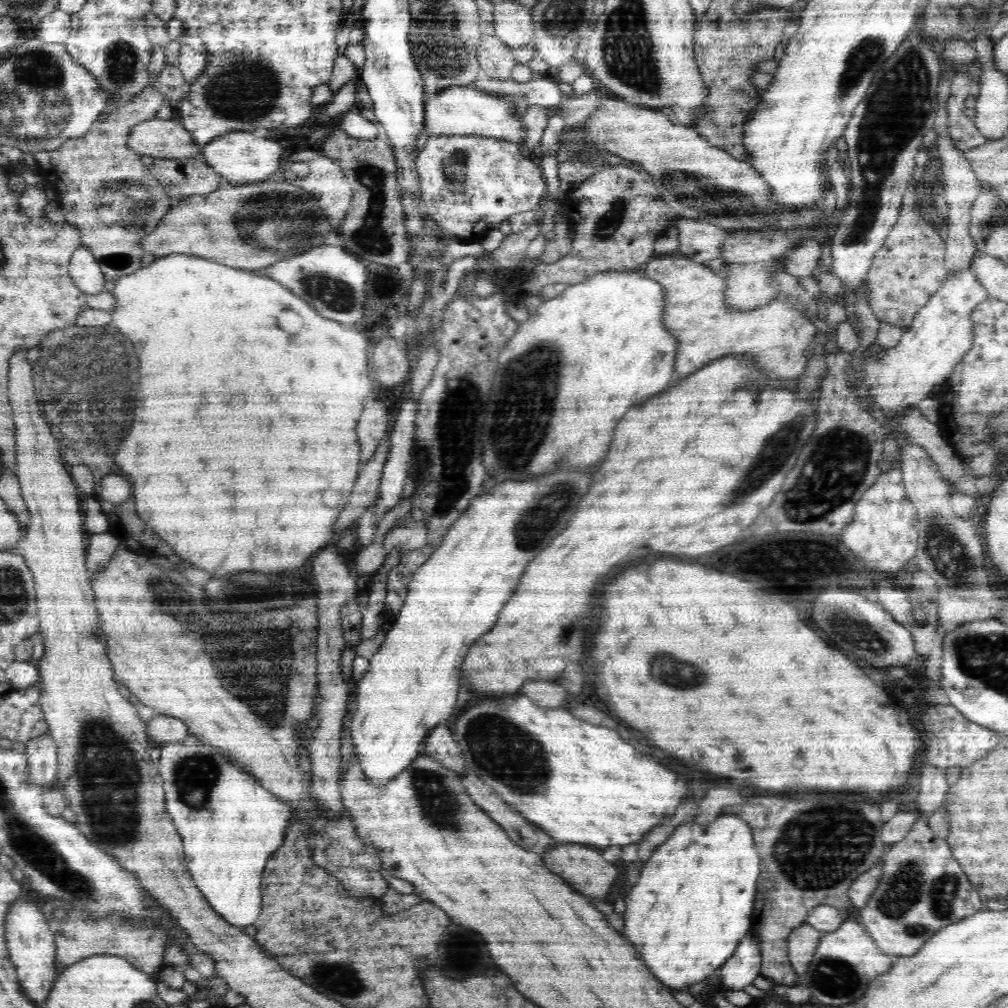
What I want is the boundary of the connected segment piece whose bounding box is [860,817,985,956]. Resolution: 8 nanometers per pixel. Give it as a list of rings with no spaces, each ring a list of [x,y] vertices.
[[[925,817],[918,818],[912,830],[902,840],[889,846],[890,850],[882,862],[884,876],[880,878],[880,884],[866,902],[866,906],[860,910],[860,918],[866,932],[878,942],[882,952],[890,956],[912,956],[924,946],[926,939],[942,927],[984,908],[985,899],[971,885],[960,863],[953,857],[947,840],[934,834]]]

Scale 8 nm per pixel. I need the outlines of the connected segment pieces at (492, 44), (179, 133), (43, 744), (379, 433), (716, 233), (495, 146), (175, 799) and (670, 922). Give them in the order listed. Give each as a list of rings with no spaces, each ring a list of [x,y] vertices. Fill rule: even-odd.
[[[481,33],[478,40],[477,58],[482,72],[495,80],[511,79],[512,70],[517,66],[512,50],[496,35]]]
[[[175,117],[170,120],[150,118],[130,129],[127,136],[130,150],[154,158],[201,158],[202,147],[198,146]]]
[[[44,733],[29,740],[25,753],[28,755],[28,781],[34,784],[44,784],[49,788],[55,786],[58,772],[58,753],[54,737]]]
[[[382,401],[366,402],[364,412],[358,420],[356,432],[362,446],[362,462],[368,462],[388,434],[388,411]]]
[[[675,215],[673,224],[679,232],[679,252],[686,259],[703,264],[721,258],[727,231],[704,221]]]
[[[478,134],[430,135],[414,160],[420,185],[418,191],[421,212],[438,222],[438,226],[446,230],[445,235],[454,236],[462,244],[470,244],[480,243],[490,229],[498,228],[512,214],[526,210],[539,211],[540,202],[547,190],[547,180],[542,175],[541,168],[525,158],[520,149],[516,143]]]
[[[180,742],[164,743],[160,749],[161,757],[156,763],[156,769],[163,780],[165,807],[182,837],[185,863],[195,885],[202,891],[210,907],[228,923],[240,928],[253,925],[262,910],[263,870],[272,852],[282,846],[286,826],[295,818],[292,816],[292,805],[276,798],[266,788],[260,788],[256,778],[246,774],[240,766],[232,764],[218,747],[204,743],[187,746]]]
[[[720,814],[710,824],[684,822],[668,842],[656,848],[645,864],[632,894],[626,898],[622,936],[634,944],[636,952],[658,980],[674,990],[685,991],[688,986],[718,974],[722,964],[734,954],[740,940],[750,930],[761,871],[758,852],[752,842],[752,829],[732,814]]]

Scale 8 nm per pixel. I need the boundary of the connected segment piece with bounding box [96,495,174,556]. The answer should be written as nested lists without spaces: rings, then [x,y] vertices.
[[[132,495],[128,500],[113,504],[108,500],[99,499],[96,509],[103,512],[108,519],[109,532],[119,537],[119,540],[132,552],[140,555],[168,556],[174,554],[158,534],[144,528],[145,523],[136,513]]]

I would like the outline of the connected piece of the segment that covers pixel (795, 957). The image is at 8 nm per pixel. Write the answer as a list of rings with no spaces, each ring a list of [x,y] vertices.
[[[807,922],[798,926],[788,936],[788,957],[790,957],[792,969],[798,975],[806,974],[813,954],[823,936],[824,933],[821,930],[811,927]]]

